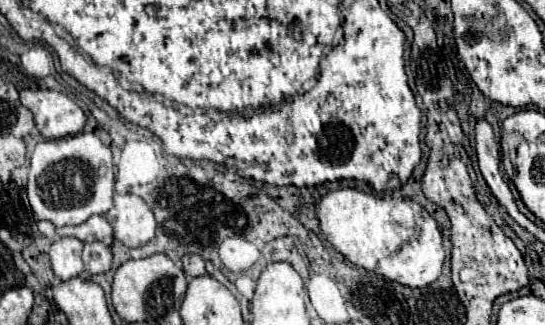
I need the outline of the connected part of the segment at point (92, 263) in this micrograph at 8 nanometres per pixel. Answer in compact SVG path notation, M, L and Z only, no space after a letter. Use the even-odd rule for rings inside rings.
M94 241L94 243L86 243L84 245L84 253L82 253L82 259L84 259L84 267L90 275L100 275L100 273L106 273L112 265L112 253L110 253L110 247L100 243L100 241Z

